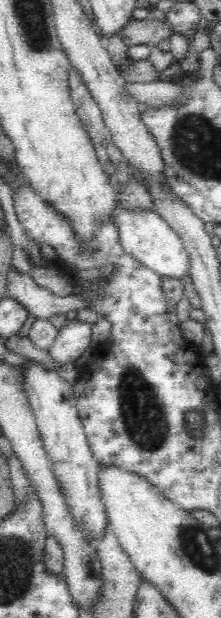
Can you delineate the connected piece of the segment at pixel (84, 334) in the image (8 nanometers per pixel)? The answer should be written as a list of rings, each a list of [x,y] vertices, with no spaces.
[[[78,318],[67,320],[66,325],[58,331],[55,343],[49,351],[53,361],[73,366],[73,361],[79,358],[92,343],[91,326]]]

